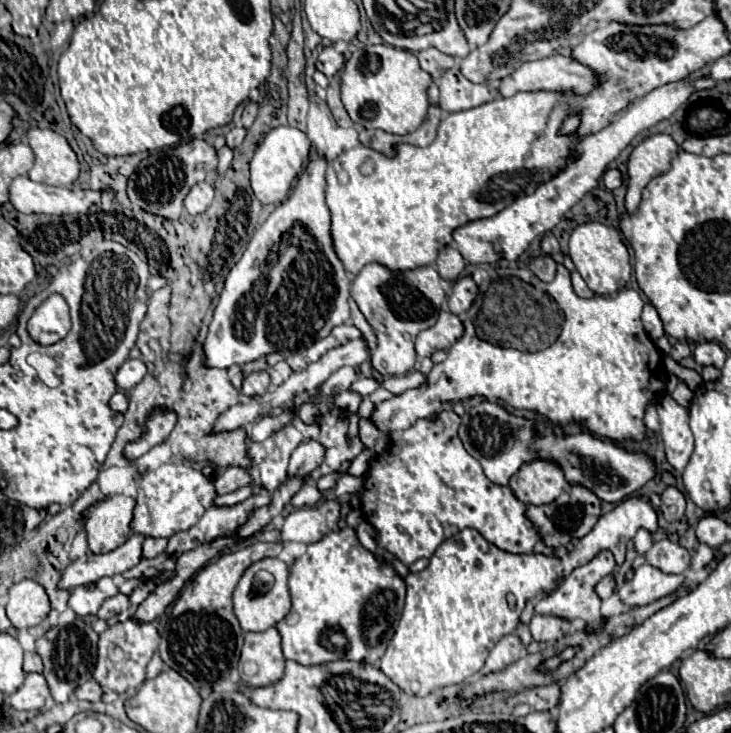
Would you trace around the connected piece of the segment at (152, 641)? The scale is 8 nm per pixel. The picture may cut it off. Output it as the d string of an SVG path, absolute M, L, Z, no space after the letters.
M128 619L120 625L108 627L100 635L98 665L94 671L94 679L104 689L112 689L116 693L124 693L128 687L138 689L146 679L146 665L152 659L154 651L158 649L158 643L160 643L160 635L154 623L136 623L134 619Z

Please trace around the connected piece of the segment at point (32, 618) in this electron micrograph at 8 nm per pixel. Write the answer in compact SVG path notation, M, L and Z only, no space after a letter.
M20 581L10 589L6 615L16 629L40 625L50 613L50 599L44 587L36 581Z

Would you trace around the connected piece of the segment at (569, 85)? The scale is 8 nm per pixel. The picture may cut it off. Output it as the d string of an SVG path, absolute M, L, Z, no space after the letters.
M552 55L552 57L540 59L540 61L522 63L518 67L518 71L510 73L506 79L500 79L496 83L496 89L502 97L512 97L518 91L568 91L568 89L578 95L586 95L586 93L590 93L594 83L596 83L596 77L588 67L580 65L574 59L568 59L562 55Z

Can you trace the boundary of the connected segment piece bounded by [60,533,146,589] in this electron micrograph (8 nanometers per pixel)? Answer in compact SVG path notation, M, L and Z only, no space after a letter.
M132 533L130 539L120 545L118 549L104 553L104 555L94 555L88 551L86 555L78 557L62 575L60 587L62 589L74 589L78 585L94 585L102 577L112 577L116 573L124 573L132 569L134 565L140 563L142 559L142 543L144 535Z

